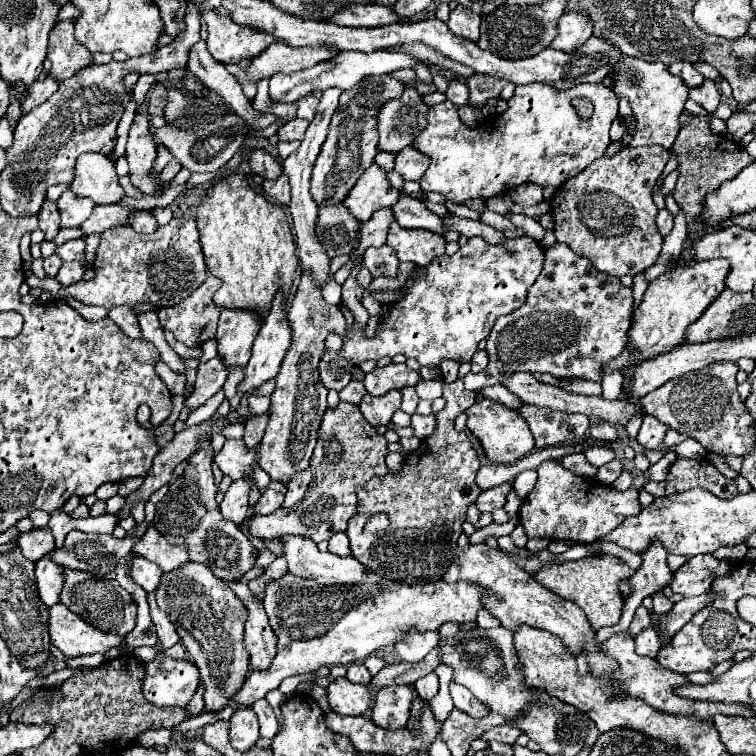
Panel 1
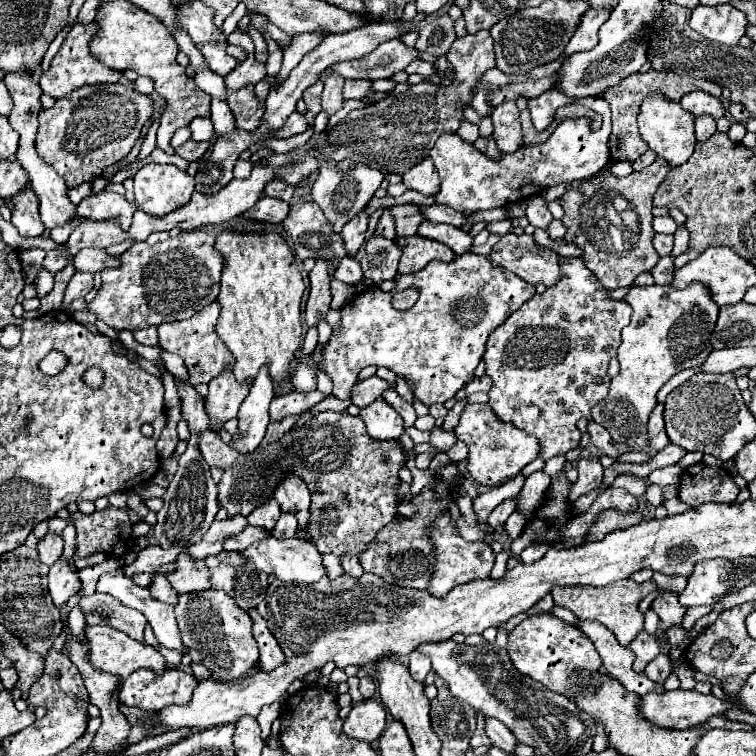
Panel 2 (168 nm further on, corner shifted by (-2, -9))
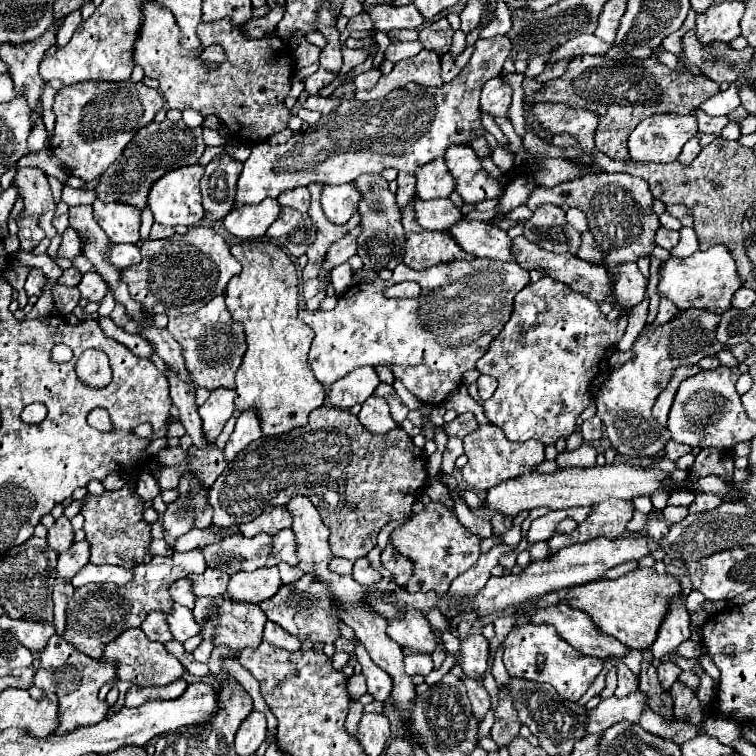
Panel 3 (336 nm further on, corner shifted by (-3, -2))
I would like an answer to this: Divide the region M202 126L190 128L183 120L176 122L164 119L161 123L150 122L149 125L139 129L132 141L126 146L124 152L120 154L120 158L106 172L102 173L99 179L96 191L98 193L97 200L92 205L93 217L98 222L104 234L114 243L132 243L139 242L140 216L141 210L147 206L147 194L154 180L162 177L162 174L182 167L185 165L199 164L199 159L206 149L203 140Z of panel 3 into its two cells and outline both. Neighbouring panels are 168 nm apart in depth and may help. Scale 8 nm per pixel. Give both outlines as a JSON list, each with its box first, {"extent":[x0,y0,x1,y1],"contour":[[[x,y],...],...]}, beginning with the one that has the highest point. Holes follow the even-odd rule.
[{"extent":[95,119,207,210],"contour":[[[164,119],[161,123],[150,122],[142,127],[134,134],[120,158],[102,173],[100,182],[95,187],[97,199],[104,202],[122,202],[142,210],[147,206],[148,190],[154,180],[177,167],[199,164],[199,159],[207,147],[202,130],[202,126],[190,128],[183,120],[173,123],[169,119]]]},{"extent":[92,199,141,244],"contour":[[[97,199],[92,208],[95,221],[110,242],[132,244],[139,242],[141,210],[138,207]]]}]

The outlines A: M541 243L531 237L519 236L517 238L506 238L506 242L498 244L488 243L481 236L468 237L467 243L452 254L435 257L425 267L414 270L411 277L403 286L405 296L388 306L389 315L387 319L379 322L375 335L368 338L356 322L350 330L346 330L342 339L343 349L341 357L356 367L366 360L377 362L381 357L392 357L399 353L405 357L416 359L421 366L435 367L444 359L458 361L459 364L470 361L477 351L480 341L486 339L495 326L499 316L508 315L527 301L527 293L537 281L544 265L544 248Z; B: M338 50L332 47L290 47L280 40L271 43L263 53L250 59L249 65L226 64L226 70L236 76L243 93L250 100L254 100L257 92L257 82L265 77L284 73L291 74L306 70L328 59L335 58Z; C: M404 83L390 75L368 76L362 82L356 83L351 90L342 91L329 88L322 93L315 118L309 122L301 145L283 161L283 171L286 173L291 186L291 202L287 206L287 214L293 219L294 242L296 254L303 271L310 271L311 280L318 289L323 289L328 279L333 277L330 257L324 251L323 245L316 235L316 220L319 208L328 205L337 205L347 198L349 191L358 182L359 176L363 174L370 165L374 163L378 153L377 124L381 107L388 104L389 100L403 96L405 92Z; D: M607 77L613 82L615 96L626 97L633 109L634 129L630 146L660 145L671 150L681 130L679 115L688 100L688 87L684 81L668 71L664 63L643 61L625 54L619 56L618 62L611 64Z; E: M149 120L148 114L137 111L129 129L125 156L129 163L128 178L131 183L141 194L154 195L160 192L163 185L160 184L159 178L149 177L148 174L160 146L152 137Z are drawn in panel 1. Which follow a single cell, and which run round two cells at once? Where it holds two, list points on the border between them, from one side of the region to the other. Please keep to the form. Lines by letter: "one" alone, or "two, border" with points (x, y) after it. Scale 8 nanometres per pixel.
A: one
B: one
C: two, border (342, 91), (310, 172), (309, 194), (320, 207)
D: one
E: one

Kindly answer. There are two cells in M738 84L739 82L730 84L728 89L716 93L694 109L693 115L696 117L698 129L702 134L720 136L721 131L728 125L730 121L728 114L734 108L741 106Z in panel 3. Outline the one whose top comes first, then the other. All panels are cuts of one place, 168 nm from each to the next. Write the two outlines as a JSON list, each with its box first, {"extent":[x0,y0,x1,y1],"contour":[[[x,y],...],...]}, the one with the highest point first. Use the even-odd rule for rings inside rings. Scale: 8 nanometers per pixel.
[{"extent":[701,82,741,117],"contour":[[[734,82],[725,91],[718,92],[710,99],[704,101],[701,109],[712,117],[728,116],[734,108],[741,106],[739,89],[737,89],[738,84],[739,82]]]},{"extent":[693,106,730,136],"contour":[[[701,106],[694,109],[693,115],[696,117],[698,129],[702,134],[707,133],[720,136],[721,131],[723,131],[730,121],[726,115],[717,117],[707,115],[706,112],[701,109]]]}]

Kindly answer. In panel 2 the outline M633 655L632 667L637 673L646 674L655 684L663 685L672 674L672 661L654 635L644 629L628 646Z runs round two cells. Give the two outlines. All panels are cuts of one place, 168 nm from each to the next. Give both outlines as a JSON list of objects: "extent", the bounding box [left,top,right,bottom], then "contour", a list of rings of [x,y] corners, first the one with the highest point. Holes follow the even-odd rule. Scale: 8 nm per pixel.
[{"extent":[628,629,664,674],"contour":[[[644,629],[628,646],[633,655],[632,667],[637,673],[644,674],[646,665],[654,660],[659,653],[664,652],[663,646],[658,643],[654,635]]]},{"extent":[644,652,672,685],"contour":[[[667,652],[659,653],[654,660],[646,665],[644,674],[655,684],[663,685],[670,674],[672,674],[672,661]]]}]

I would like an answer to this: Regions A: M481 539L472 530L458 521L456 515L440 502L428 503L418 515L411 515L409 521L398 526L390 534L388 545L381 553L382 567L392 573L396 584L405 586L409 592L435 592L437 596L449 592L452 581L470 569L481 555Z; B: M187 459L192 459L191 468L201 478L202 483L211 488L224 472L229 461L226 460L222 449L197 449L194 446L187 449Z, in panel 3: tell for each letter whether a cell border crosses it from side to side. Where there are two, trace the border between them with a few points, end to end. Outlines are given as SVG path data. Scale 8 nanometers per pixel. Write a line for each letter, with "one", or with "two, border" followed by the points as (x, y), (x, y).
A: two, border (390, 539), (390, 542), (413, 563), (412, 575), (405, 585)
B: one

